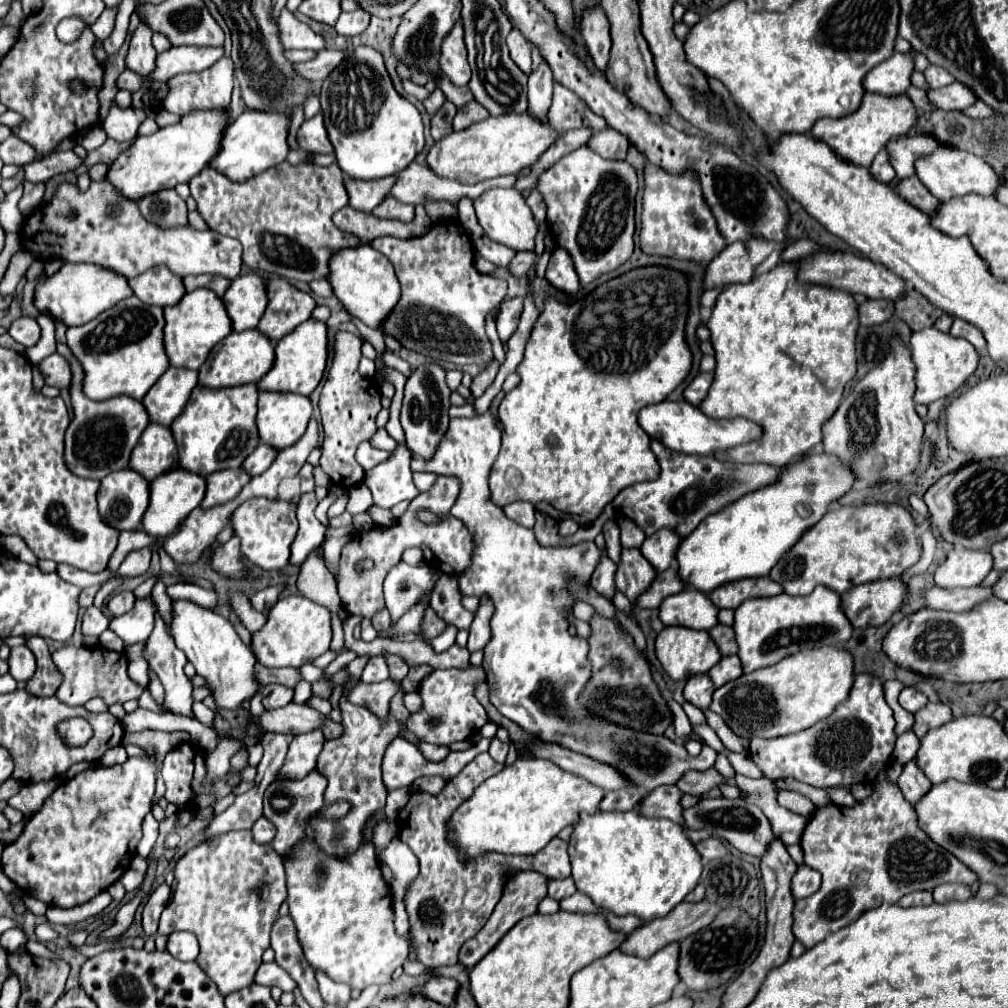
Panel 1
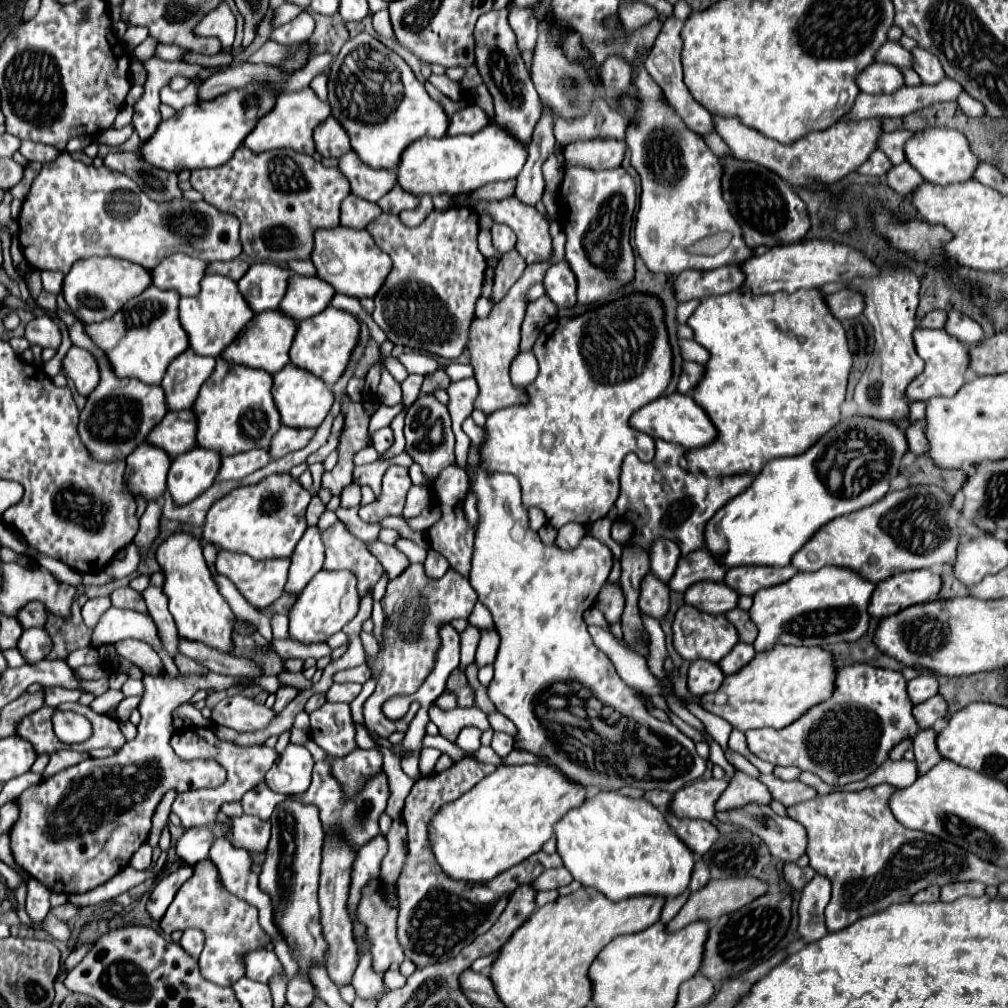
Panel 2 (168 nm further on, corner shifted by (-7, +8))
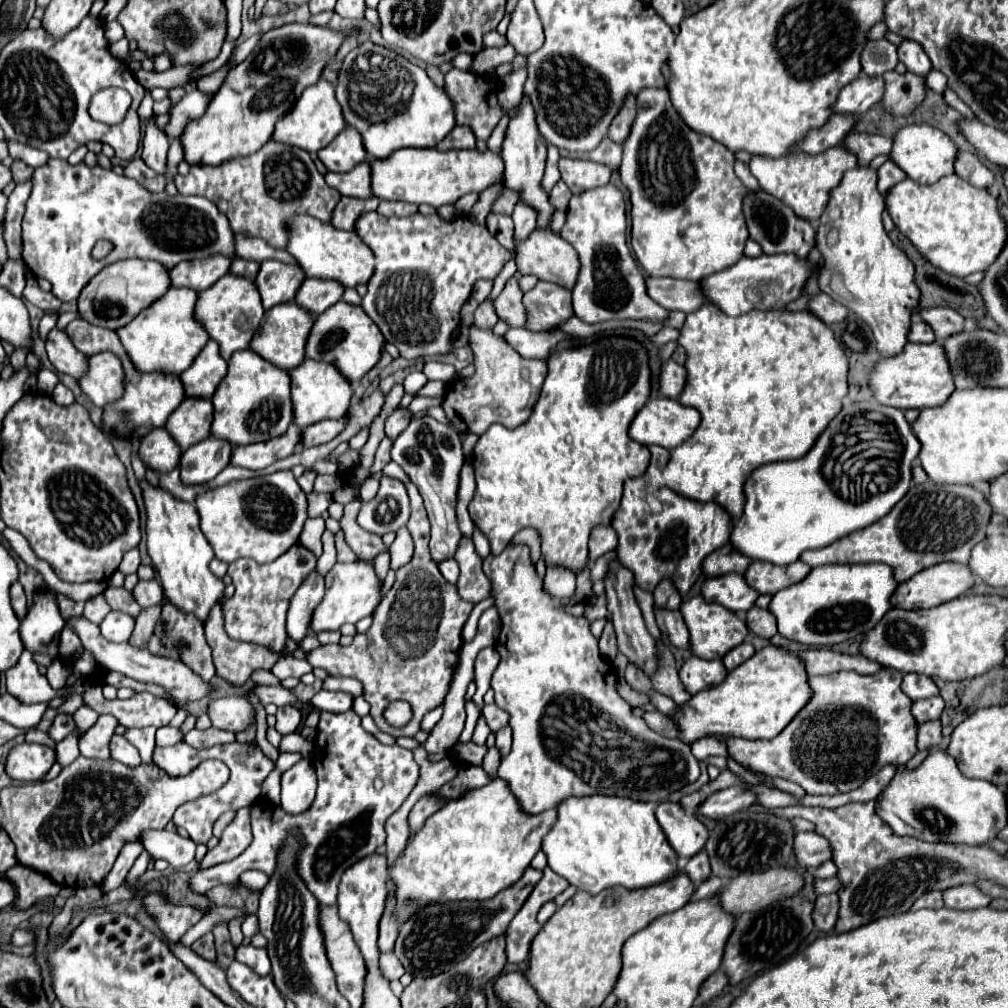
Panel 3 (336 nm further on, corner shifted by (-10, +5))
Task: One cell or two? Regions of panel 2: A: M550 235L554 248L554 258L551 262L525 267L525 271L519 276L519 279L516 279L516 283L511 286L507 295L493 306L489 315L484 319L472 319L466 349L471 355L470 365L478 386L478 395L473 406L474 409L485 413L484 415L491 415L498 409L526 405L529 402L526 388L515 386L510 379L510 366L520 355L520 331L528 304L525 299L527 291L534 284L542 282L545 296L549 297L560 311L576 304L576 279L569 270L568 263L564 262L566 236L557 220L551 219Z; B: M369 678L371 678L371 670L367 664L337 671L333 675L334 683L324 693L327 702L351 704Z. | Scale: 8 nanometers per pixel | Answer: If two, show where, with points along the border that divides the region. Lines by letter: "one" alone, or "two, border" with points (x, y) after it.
A: two, border (563, 260), (555, 261), (545, 271), (541, 279), (542, 281)
B: two, border (334, 683), (356, 682), (361, 686)

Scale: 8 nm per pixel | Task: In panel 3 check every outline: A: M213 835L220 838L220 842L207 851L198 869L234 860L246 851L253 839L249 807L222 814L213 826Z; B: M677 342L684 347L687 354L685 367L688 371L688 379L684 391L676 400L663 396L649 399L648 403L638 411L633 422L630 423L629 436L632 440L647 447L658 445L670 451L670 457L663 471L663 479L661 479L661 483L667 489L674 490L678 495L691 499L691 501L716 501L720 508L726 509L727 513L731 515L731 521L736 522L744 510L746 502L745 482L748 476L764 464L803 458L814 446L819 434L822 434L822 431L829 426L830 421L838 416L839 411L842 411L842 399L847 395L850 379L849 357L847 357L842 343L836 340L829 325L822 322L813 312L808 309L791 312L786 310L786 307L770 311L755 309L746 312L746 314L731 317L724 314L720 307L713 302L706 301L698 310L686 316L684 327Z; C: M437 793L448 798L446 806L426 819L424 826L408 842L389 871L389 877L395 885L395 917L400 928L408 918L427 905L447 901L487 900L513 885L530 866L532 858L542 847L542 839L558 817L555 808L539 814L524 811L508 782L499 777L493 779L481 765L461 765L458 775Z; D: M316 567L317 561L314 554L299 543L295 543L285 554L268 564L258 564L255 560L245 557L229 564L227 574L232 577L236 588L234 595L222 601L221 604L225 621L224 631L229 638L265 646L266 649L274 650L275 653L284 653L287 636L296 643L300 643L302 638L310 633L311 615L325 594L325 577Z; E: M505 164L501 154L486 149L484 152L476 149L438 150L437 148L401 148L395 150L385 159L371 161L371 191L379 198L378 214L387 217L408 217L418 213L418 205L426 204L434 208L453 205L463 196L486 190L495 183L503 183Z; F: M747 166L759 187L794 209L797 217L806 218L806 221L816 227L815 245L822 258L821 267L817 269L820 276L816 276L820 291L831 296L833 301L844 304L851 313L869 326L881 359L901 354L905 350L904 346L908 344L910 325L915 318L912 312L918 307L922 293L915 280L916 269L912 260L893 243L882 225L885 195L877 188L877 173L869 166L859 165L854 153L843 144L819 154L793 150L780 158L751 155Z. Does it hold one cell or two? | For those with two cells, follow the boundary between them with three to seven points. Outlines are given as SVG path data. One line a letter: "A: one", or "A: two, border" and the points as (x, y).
A: two, border (235, 811), (233, 820), (221, 832), (220, 838)
B: two, border (676, 399), (685, 406), (692, 406), (699, 413), (700, 420), (695, 431), (670, 451)
C: two, border (492, 779), (483, 785), (466, 790), (456, 798), (450, 797), (448, 799)
D: two, border (315, 567), (289, 598), (288, 609), (285, 614), (285, 629), (288, 635)
E: two, border (379, 200), (400, 200), (417, 205)
F: two, border (858, 166), (848, 169), (830, 192), (829, 200), (819, 216), (816, 226)

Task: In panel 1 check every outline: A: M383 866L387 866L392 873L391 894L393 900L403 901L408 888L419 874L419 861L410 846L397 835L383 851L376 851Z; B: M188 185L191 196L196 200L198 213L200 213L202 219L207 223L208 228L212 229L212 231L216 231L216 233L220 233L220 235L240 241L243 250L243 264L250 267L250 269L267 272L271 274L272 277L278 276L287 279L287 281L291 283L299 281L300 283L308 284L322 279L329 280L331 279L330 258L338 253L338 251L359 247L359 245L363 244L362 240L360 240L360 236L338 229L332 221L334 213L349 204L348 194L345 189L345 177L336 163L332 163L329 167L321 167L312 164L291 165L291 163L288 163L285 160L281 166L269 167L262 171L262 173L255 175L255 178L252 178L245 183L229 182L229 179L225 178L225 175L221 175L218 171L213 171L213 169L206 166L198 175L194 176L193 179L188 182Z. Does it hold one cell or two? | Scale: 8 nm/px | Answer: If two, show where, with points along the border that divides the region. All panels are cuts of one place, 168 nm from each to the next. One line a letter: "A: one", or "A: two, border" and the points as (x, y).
A: one
B: one

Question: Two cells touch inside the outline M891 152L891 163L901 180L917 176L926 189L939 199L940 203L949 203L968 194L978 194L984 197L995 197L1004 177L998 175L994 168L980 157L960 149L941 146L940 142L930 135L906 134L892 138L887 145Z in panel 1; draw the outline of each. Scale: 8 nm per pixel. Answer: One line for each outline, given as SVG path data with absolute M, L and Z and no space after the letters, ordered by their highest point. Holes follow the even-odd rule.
M909 133L892 138L885 146L891 152L891 163L897 176L904 180L916 176L916 161L935 153L941 144L930 135Z
M940 146L932 155L918 159L915 167L918 179L940 203L949 203L952 199L968 194L995 197L1000 185L1004 183L1004 177L998 175L994 168L980 157L948 146Z

